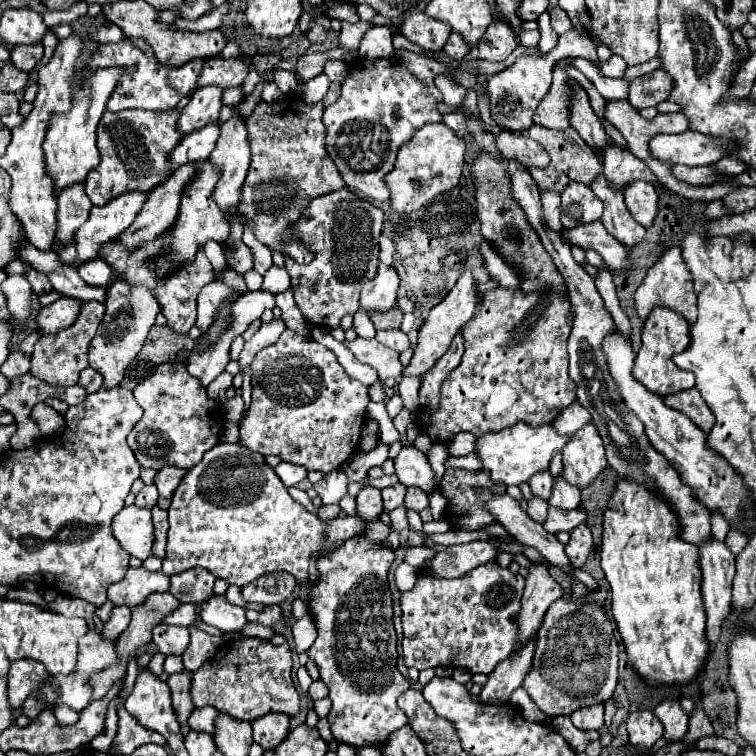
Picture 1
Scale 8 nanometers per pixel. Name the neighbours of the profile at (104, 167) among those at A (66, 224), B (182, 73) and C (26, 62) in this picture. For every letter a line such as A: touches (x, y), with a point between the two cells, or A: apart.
A: touches (87, 194)
B: touches (139, 108)
C: apart

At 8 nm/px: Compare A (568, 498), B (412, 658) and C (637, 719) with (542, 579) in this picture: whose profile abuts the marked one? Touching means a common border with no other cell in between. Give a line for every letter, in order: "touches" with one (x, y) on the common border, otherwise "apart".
A: apart
B: touches (519, 611)
C: apart

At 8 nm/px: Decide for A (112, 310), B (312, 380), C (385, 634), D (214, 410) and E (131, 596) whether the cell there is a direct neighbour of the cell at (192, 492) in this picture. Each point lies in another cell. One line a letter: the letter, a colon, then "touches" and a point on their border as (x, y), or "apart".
A: apart
B: touches (252, 449)
C: touches (342, 543)
D: touches (203, 455)
E: touches (165, 573)

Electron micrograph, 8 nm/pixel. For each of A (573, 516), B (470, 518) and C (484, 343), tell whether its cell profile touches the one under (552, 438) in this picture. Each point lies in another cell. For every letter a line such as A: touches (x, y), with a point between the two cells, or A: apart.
A: apart
B: touches (491, 480)
C: touches (513, 425)

